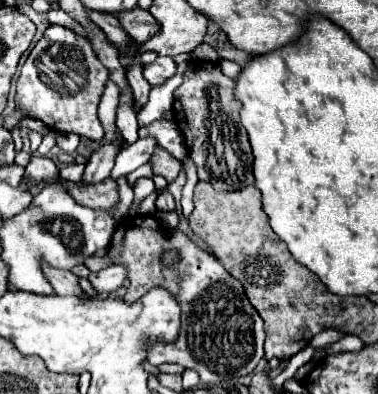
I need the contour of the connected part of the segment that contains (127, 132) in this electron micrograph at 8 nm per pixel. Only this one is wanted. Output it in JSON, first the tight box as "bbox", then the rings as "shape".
{"bbox":[116,86,138,145],"shape":[[[130,86],[120,95],[120,104],[116,111],[116,126],[120,130],[124,141],[128,145],[133,144],[138,138],[138,122],[136,113],[130,108],[133,95]]]}

